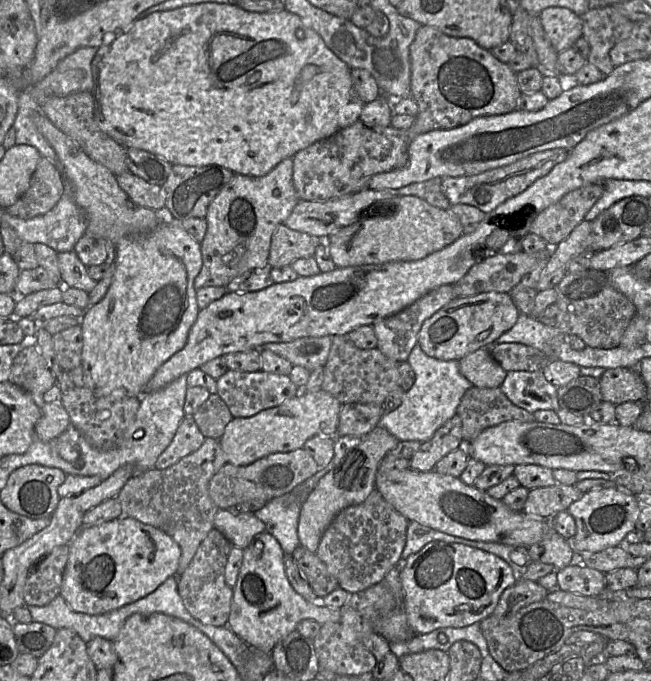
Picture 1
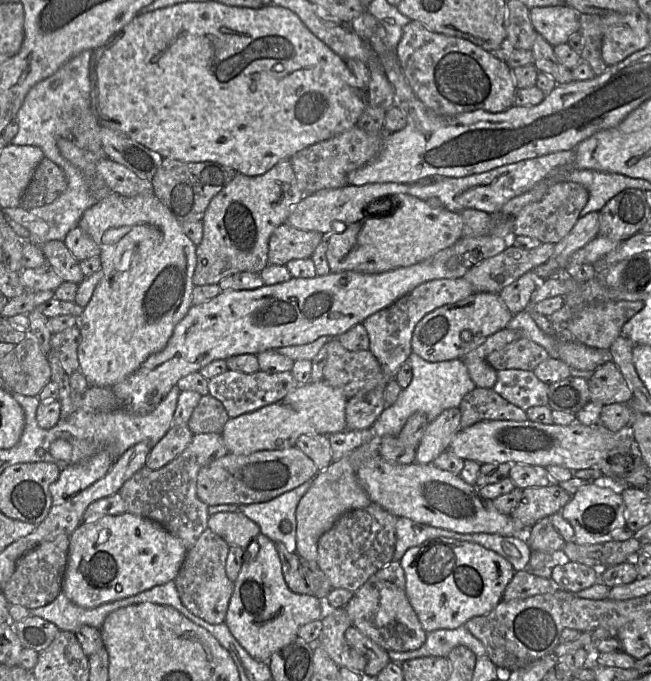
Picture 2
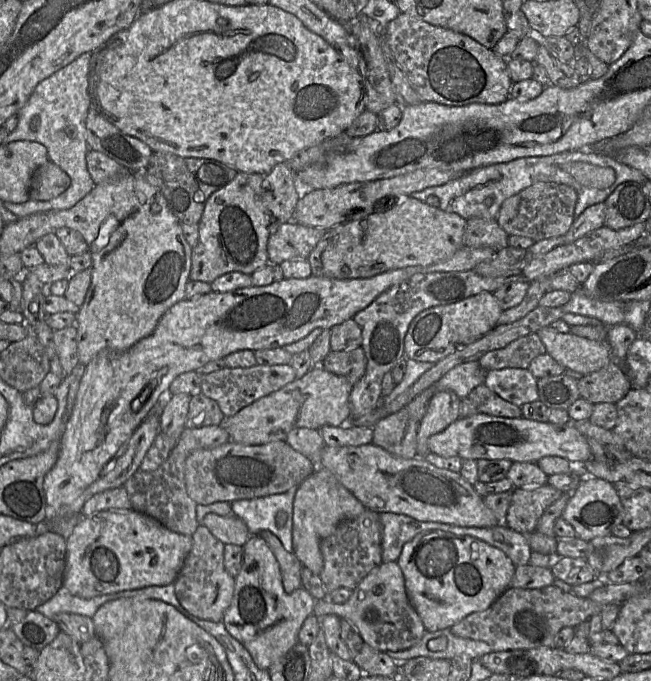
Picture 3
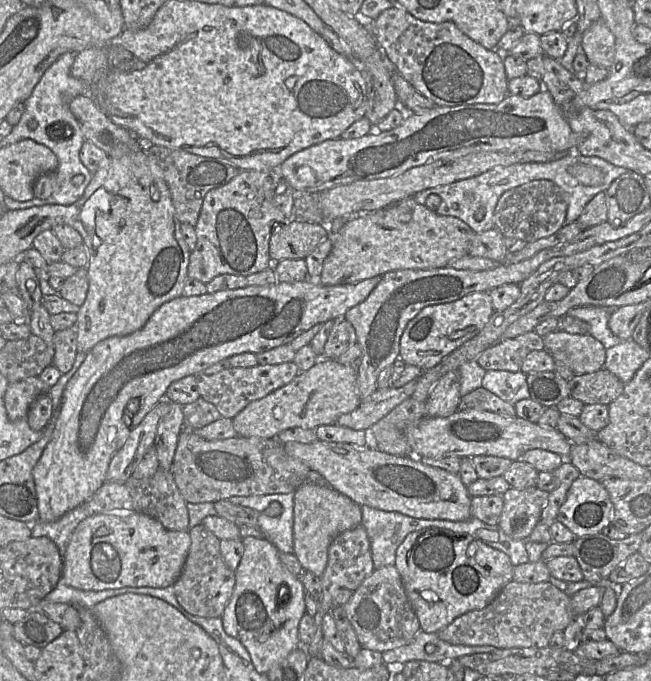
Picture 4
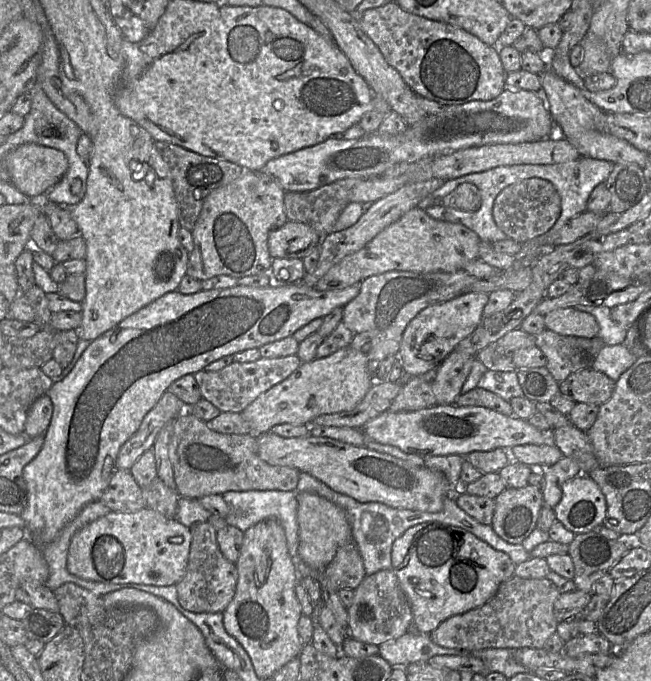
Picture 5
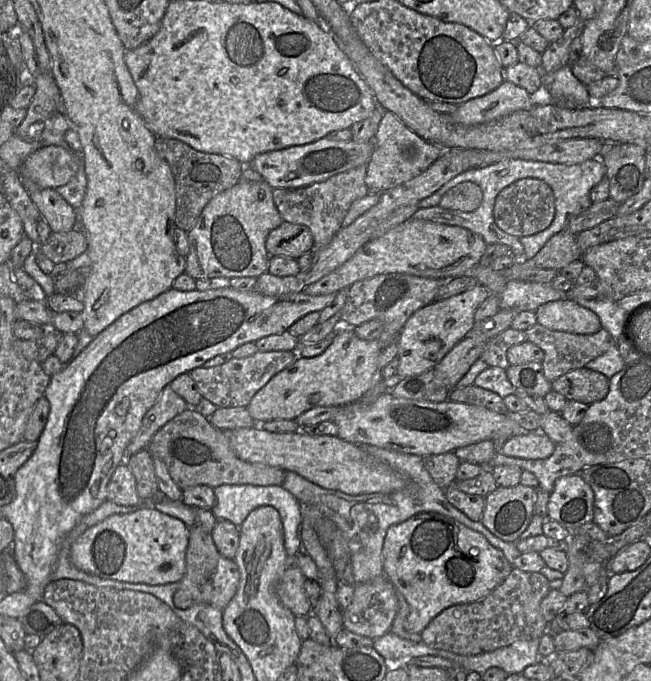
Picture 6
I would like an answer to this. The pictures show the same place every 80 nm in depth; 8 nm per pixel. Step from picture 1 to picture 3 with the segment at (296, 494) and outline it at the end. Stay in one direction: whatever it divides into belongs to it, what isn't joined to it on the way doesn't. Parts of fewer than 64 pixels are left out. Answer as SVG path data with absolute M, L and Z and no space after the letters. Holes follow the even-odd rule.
M298 487L281 494L233 501L230 503L233 514L245 522L252 535L257 535L263 530L269 531L292 553L293 503ZM279 511L287 515L282 526L278 526L276 521Z

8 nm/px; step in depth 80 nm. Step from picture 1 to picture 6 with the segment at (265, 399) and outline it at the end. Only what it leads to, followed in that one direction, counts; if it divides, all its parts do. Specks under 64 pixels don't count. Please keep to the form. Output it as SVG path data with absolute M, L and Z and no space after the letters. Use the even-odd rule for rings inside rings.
M297 351L260 352L246 358L231 358L229 361L210 368L198 367L188 374L195 382L201 396L218 408L246 407L254 395L264 387L269 380L293 364L299 354Z

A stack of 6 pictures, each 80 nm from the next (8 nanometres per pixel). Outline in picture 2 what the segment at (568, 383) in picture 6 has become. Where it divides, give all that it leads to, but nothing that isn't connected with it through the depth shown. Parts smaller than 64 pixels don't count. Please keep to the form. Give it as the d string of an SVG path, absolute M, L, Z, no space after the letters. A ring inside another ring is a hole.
M609 360L599 366L588 379L590 401L609 405L629 404L633 392L617 365Z

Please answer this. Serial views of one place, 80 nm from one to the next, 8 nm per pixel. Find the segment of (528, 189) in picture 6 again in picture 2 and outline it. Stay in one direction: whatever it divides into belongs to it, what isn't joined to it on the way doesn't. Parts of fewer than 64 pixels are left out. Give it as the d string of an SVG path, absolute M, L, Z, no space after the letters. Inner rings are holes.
M569 181L556 182L540 201L526 205L516 214L512 232L515 236L524 235L537 238L542 243L557 244L575 226L588 199L589 192L581 184Z

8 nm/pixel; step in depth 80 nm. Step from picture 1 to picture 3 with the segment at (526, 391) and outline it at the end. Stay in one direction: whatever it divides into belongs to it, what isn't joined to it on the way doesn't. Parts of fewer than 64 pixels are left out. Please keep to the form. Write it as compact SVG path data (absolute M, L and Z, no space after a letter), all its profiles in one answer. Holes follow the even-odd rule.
M505 368L486 371L485 386L518 407L538 401L537 379L528 369Z

